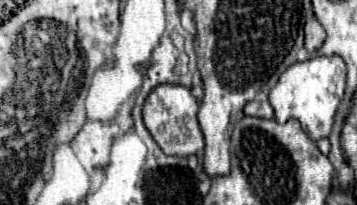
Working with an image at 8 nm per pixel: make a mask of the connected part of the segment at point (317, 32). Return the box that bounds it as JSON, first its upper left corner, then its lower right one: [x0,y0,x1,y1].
[304,20,326,54]

